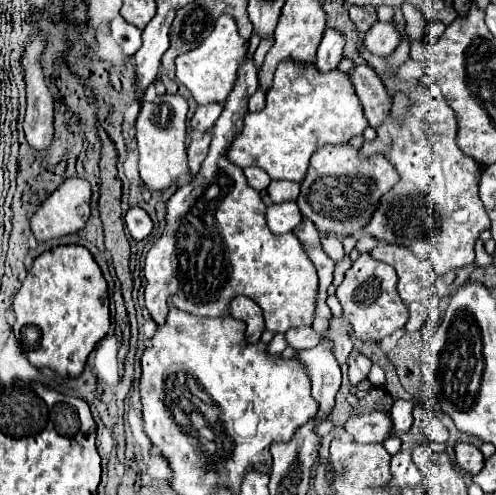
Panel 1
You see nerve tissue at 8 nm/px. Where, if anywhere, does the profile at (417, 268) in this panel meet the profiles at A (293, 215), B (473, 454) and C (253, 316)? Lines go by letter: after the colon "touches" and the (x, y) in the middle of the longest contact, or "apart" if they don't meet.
A: apart
B: apart
C: apart

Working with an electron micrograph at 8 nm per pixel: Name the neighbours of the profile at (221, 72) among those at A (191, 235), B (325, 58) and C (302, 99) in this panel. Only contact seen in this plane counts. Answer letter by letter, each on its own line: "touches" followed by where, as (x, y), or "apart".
A: touches (235, 80)
B: apart
C: apart

